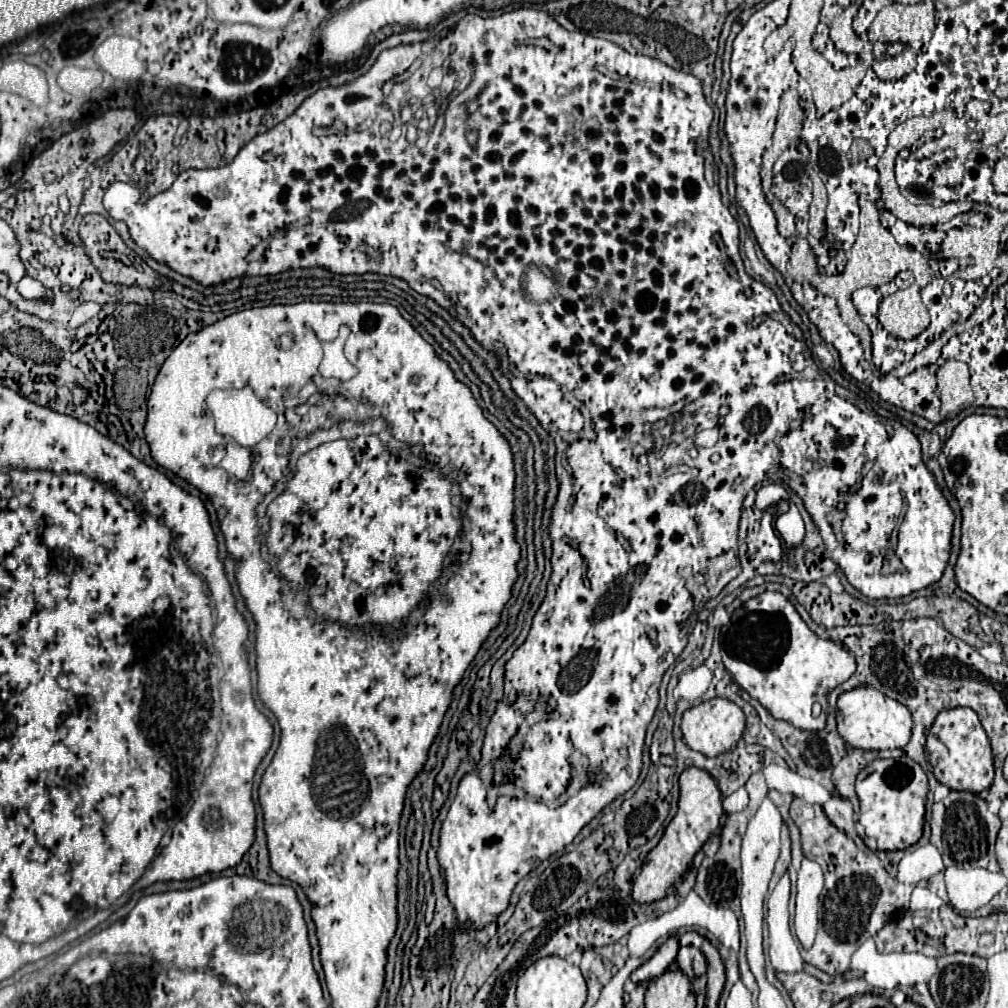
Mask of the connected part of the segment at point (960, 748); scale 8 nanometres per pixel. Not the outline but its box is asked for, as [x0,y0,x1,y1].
[925,708,993,794]

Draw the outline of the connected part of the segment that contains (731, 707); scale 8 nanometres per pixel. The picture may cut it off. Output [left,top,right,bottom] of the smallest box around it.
[681,698,745,758]

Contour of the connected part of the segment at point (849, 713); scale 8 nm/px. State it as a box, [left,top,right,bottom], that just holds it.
[837,688,913,750]

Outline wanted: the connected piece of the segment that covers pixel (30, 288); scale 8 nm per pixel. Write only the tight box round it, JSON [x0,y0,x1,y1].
[19,276,47,300]

